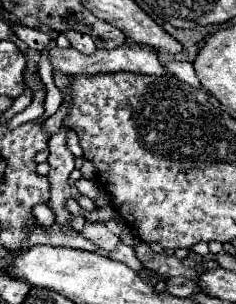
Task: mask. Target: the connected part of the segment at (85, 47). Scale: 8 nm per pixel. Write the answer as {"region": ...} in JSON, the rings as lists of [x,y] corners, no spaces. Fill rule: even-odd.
{"region":[[[69,30],[69,32],[65,32],[65,36],[69,38],[71,46],[73,46],[75,50],[79,50],[81,54],[93,54],[93,52],[97,52],[97,46],[95,46],[95,42],[89,38],[89,34],[81,34],[81,32]]]}

